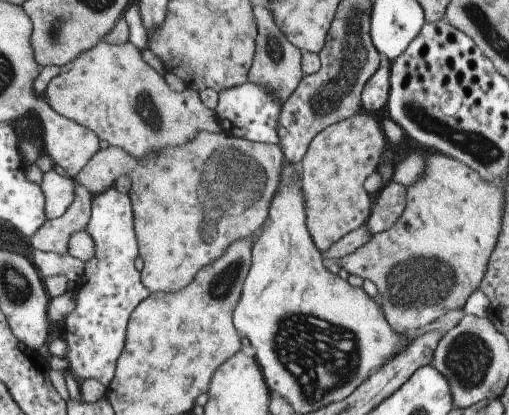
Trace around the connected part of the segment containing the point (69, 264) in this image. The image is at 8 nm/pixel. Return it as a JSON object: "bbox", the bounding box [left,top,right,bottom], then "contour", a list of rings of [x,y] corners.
{"bbox":[32,249,85,283],"contour":[[[38,249],[32,250],[32,262],[41,278],[64,275],[72,283],[82,278],[85,263],[74,258],[70,253],[45,253]]]}

